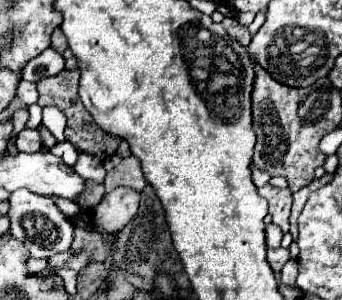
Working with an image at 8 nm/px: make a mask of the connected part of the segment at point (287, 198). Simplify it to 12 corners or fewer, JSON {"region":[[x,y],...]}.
{"region":[[270,183],[258,195],[270,203],[272,223],[288,233],[292,193]]}

